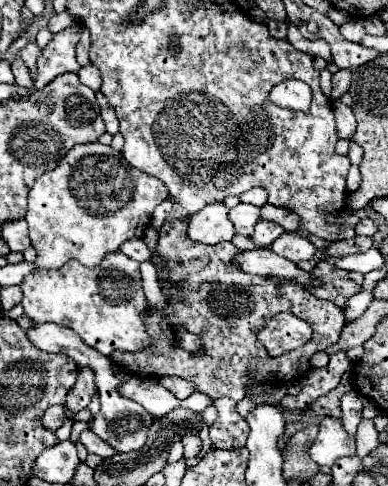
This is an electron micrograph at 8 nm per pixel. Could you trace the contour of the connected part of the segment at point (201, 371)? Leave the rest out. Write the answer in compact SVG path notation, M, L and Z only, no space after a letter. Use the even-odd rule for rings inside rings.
M168 219L160 229L158 253L170 263L170 281L182 283L186 297L180 303L168 305L164 313L168 315L170 325L182 325L202 337L204 351L200 353L200 359L196 359L194 353L186 353L176 343L170 343L162 335L160 313L154 309L150 309L150 313L146 315L148 333L154 335L154 345L140 353L116 351L112 359L124 371L138 377L178 375L192 381L196 389L206 393L218 409L218 419L214 423L214 429L210 429L212 445L216 449L244 447L250 428L245 418L238 415L236 403L246 395L246 385L250 383L250 379L270 385L282 385L282 381L302 379L304 373L310 371L312 353L324 351L340 339L340 331L344 327L344 311L330 301L312 297L304 287L298 287L294 283L242 273L240 269L230 265L240 249L236 249L232 243L196 243L188 239L186 227L186 221ZM280 311L290 311L296 317L308 321L314 335L304 347L280 357L270 357L262 343L256 339L256 331L260 331L260 327L264 327L264 321Z

